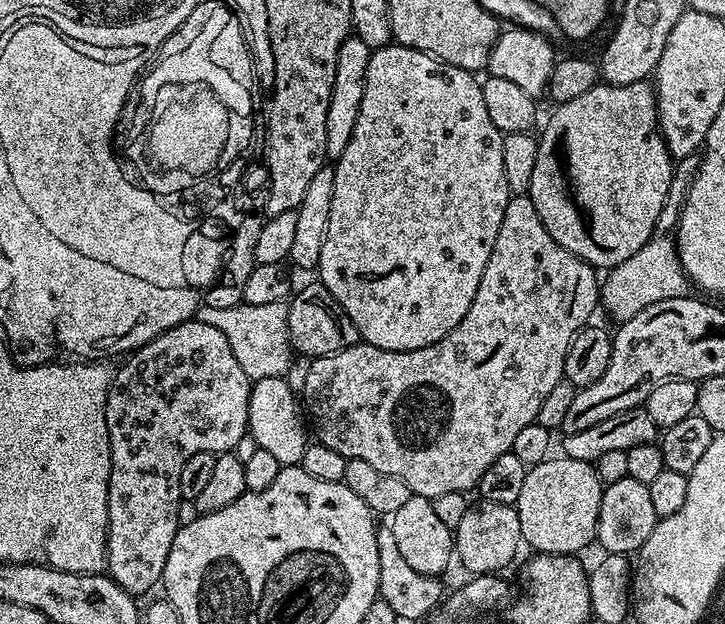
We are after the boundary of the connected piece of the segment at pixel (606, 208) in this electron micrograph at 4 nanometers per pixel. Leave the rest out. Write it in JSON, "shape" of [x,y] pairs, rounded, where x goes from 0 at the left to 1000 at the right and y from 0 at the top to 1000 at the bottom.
{"shape":[[[894,131],[881,135],[847,135],[834,138],[818,133],[800,154],[790,154],[781,167],[771,168],[767,181],[756,192],[750,213],[743,213],[742,253],[761,253],[778,301],[778,314],[789,330],[797,356],[797,401],[814,391],[822,410],[841,413],[841,420],[819,420],[806,415],[806,407],[792,401],[788,409],[815,423],[823,433],[850,429],[863,413],[880,407],[906,370],[905,357],[916,340],[921,306],[927,301],[927,261],[930,252],[916,229],[914,216],[908,212],[908,162],[901,136]]]}

